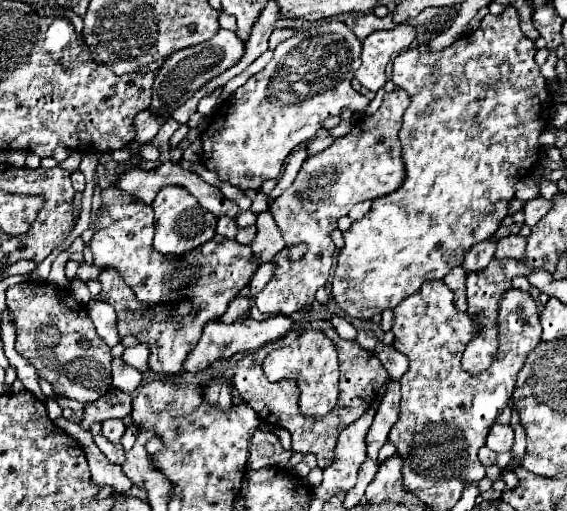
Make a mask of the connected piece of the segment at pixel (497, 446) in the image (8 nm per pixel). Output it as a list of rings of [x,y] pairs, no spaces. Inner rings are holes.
[[[494,424],[488,438],[486,438],[486,446],[490,450],[494,450],[496,454],[508,452],[514,444],[514,430],[512,426],[502,426],[502,424]]]

